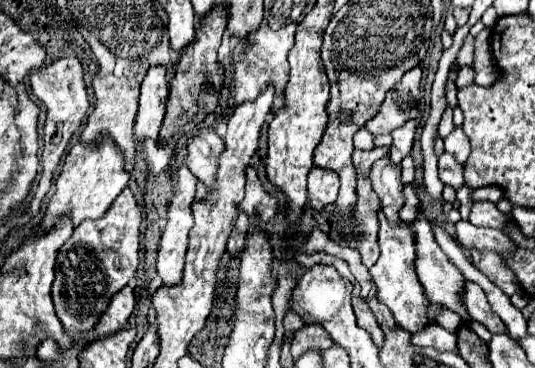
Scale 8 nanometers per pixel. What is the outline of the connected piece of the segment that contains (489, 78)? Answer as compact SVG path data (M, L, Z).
M485 28L475 40L477 40L477 56L475 56L475 84L479 86L485 86L489 88L491 84L495 84L497 76L499 76L499 70L497 70L497 64L491 56L491 50L489 50L489 38L491 38L491 28Z

